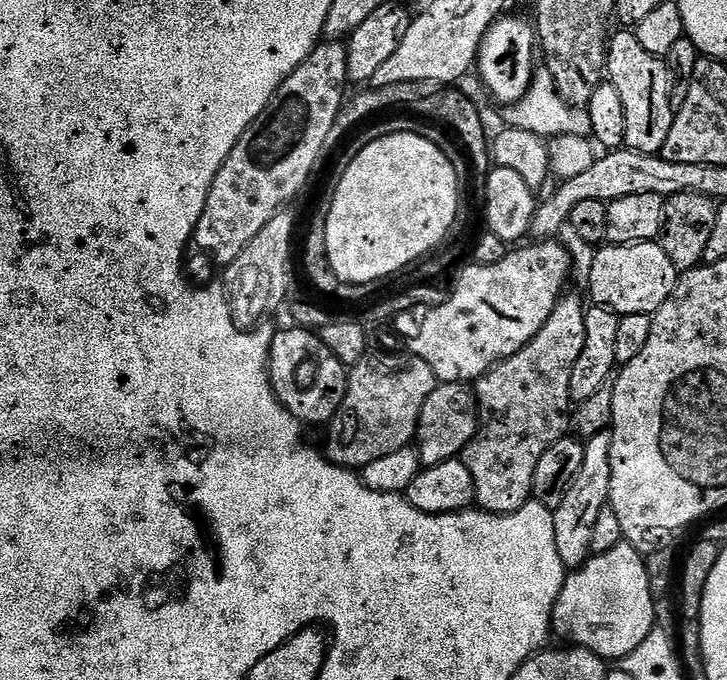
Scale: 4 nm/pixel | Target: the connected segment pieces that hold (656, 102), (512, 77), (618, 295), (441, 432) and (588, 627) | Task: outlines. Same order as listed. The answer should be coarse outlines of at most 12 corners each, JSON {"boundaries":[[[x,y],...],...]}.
{"boundaries":[[[635,31],[608,41],[606,76],[626,110],[624,147],[657,155],[670,134],[667,63]],[[501,15],[475,67],[500,106],[532,85],[533,25]],[[659,242],[608,244],[593,305],[652,316],[678,273]],[[437,383],[416,425],[424,468],[455,460],[478,423],[468,384]],[[625,542],[565,575],[552,632],[621,662],[657,627]]]}

